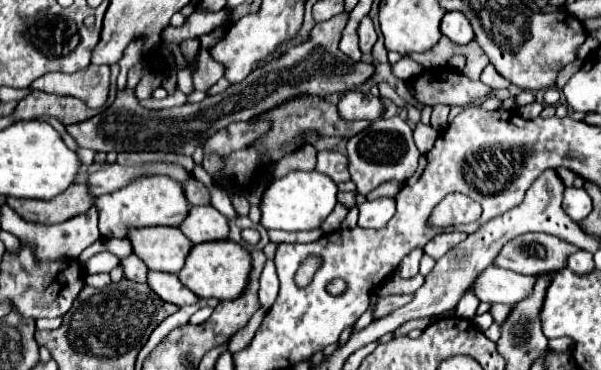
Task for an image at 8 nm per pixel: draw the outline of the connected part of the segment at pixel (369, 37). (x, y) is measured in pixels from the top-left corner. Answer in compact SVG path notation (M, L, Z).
M366 16L366 18L360 22L358 34L360 34L360 50L362 50L364 54L370 54L372 46L376 44L376 32L374 32L374 24L372 24L370 16Z

